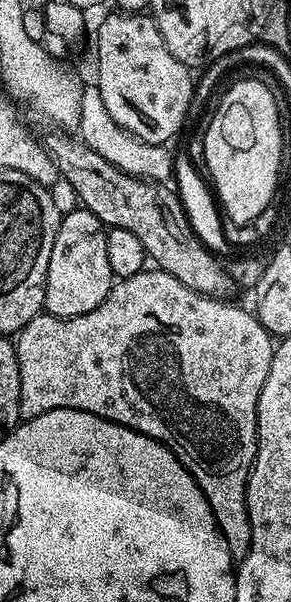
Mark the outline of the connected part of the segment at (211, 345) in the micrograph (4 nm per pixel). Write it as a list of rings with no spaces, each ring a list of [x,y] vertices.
[[[143,269],[127,279],[118,279],[114,287],[88,313],[80,313],[76,317],[56,317],[45,313],[32,317],[28,325],[17,332],[16,346],[19,361],[20,397],[19,413],[23,420],[40,417],[40,413],[48,413],[52,409],[80,409],[84,413],[92,413],[96,417],[104,417],[113,423],[124,425],[133,431],[152,437],[157,443],[162,443],[169,451],[192,473],[196,485],[204,493],[208,505],[212,509],[212,517],[216,517],[216,525],[228,541],[228,549],[235,560],[240,561],[248,553],[252,545],[252,525],[248,521],[248,505],[246,504],[246,486],[250,470],[258,448],[258,402],[260,389],[264,389],[264,381],[268,381],[268,369],[272,365],[275,340],[266,332],[253,310],[245,311],[234,303],[224,303],[221,298],[211,298],[198,294],[187,285],[181,284],[176,277],[159,269]]]

